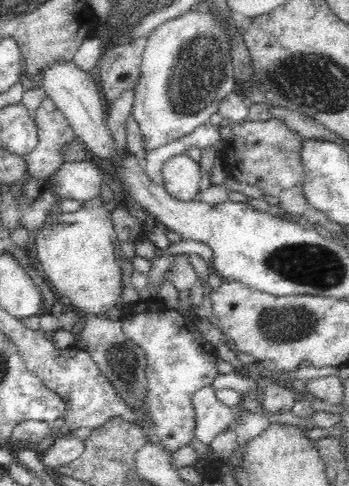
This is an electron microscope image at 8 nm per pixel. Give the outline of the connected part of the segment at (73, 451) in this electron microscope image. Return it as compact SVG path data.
M72 431L69 434L57 435L54 443L48 449L40 454L40 460L48 468L60 468L66 466L70 462L74 462L76 458L80 458L84 452L85 440L81 440L78 436L74 436Z

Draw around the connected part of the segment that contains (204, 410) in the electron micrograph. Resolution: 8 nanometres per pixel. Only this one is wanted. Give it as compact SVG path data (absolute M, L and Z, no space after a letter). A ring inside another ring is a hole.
M206 386L197 390L192 397L194 413L196 413L195 438L202 444L209 445L217 434L234 430L239 424L240 412L260 414L262 406L249 399L249 394L236 406L224 406L217 399L216 390Z

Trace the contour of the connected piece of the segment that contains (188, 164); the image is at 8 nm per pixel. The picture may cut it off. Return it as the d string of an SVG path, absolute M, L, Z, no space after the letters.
M178 154L162 166L164 189L170 196L184 202L194 201L199 194L203 172L201 164L189 155Z

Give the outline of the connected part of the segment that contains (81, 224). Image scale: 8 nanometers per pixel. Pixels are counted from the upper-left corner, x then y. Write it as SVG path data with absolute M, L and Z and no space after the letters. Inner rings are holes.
M96 196L96 198L90 198L87 202L82 203L82 208L76 210L76 212L68 212L68 213L60 213L53 217L48 223L47 226L41 228L31 240L32 245L34 246L34 258L38 264L38 269L40 270L42 276L46 278L46 281L53 288L53 291L56 292L60 297L65 299L70 306L76 307L77 309L82 309L87 314L92 316L97 316L98 314L102 314L106 312L106 310L110 310L112 306L116 306L120 304L119 296L123 294L122 288L122 270L120 269L119 259L116 258L116 254L114 253L114 247L112 242L116 237L115 226L111 217L111 210L116 210L116 206L114 203L111 205L107 205L106 207L102 204L100 200L100 196Z

